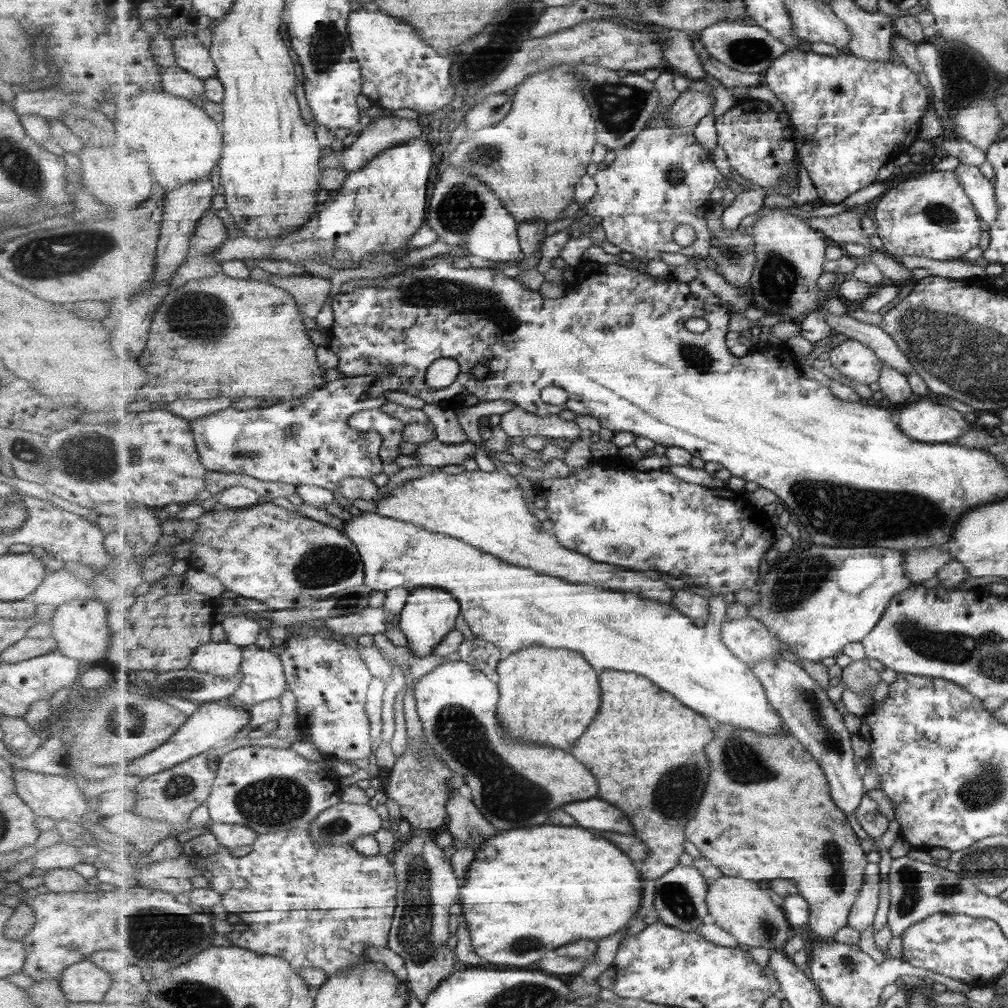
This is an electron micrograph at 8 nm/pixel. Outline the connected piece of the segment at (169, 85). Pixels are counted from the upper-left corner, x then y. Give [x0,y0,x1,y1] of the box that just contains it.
[161,65,207,100]

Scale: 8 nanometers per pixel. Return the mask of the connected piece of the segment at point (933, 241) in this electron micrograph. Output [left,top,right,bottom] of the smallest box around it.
[866,170,986,261]

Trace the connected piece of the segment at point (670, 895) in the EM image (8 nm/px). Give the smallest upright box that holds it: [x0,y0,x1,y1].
[653,863,710,932]

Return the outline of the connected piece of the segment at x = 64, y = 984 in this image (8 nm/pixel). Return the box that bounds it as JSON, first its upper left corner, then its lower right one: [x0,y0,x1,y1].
[57,960,114,1003]

